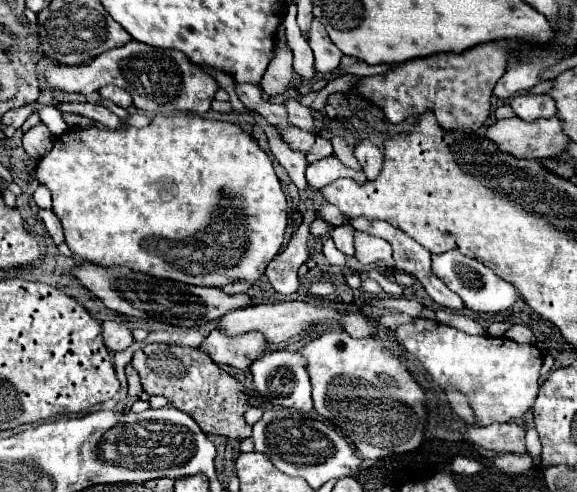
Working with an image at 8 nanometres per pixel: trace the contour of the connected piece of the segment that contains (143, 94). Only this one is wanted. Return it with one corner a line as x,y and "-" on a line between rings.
130,41
122,47
106,51
84,65
50,65
44,71
44,81
50,89
82,95
90,95
92,91
98,91
100,87
112,83
128,91
138,109
162,115
172,115
174,111
190,111
204,115
210,109
210,103
218,89
216,81
198,65
190,63
184,53
172,49
158,49
138,41

